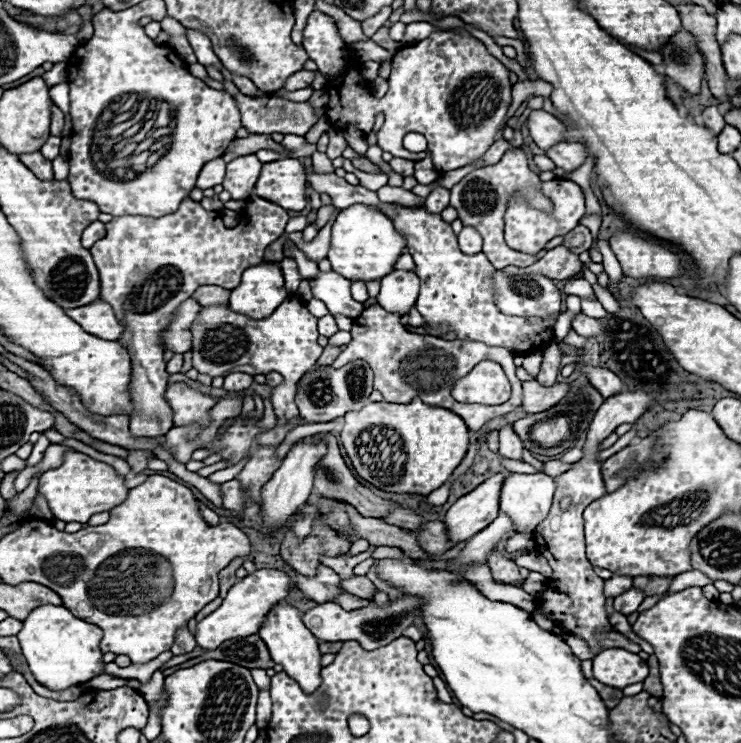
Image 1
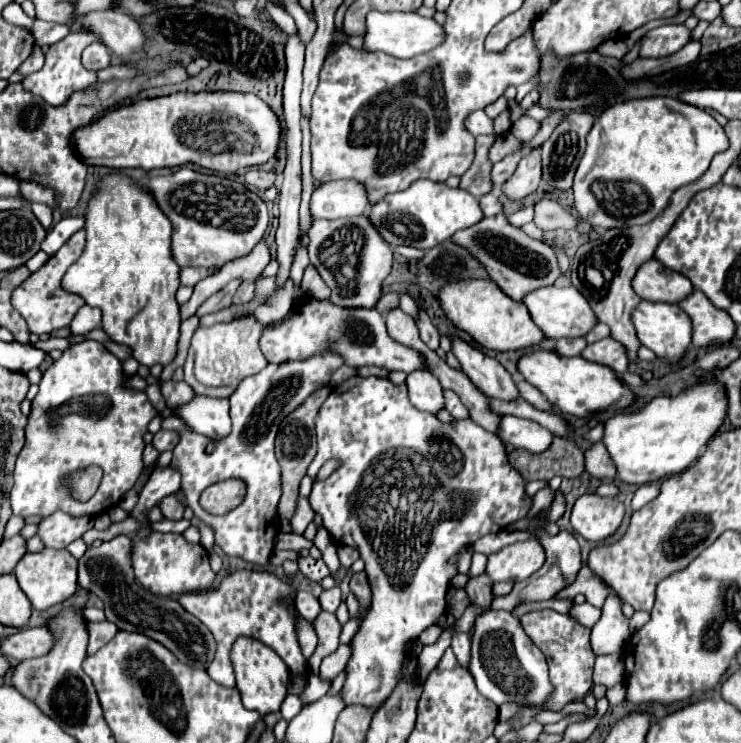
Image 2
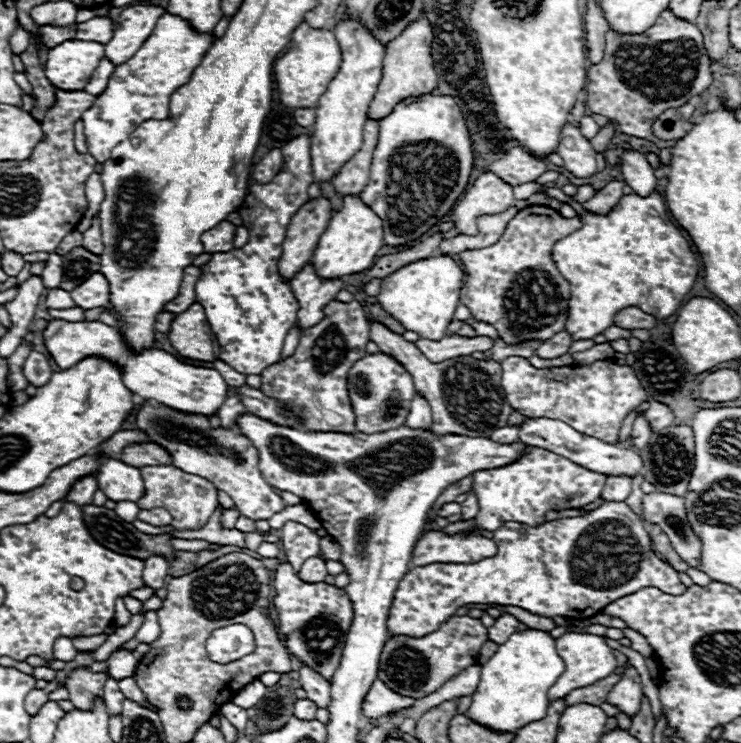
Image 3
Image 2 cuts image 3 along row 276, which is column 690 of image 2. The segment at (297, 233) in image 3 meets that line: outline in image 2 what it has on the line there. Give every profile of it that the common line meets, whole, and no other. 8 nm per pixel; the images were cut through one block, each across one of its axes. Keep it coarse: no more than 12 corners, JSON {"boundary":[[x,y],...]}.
{"boundary":[[656,258],[640,264],[632,288],[642,300],[670,304],[694,290]]}

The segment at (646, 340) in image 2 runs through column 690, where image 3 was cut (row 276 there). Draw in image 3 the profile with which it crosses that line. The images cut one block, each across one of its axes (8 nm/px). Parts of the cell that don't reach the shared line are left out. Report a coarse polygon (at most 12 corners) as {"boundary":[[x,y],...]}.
{"boundary":[[342,196],[312,254],[322,278],[364,272],[382,246],[382,220]]}

